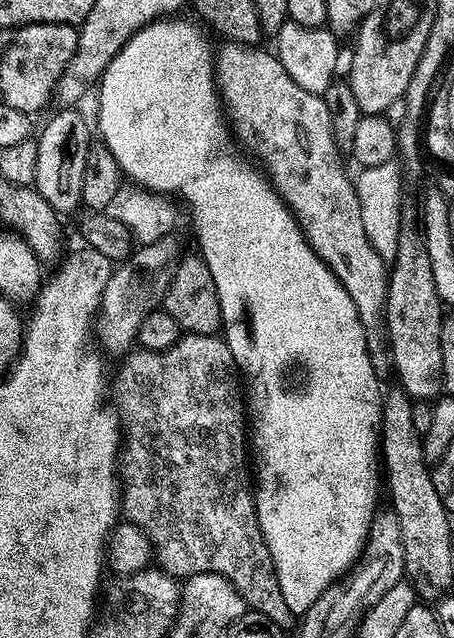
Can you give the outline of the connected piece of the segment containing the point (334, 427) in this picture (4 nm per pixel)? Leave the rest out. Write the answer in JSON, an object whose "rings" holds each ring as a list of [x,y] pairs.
{"rings":[[[156,20],[150,22],[148,26],[144,26],[142,30],[138,30],[125,45],[117,52],[117,56],[113,56],[113,60],[105,68],[103,77],[98,83],[97,91],[99,90],[99,134],[98,137],[107,145],[109,152],[113,152],[113,160],[117,160],[117,164],[122,168],[124,175],[132,183],[138,184],[140,187],[148,190],[154,190],[163,194],[170,193],[169,190],[175,190],[179,186],[179,194],[185,201],[191,205],[191,218],[195,221],[195,234],[199,237],[199,246],[201,249],[201,257],[205,260],[205,264],[209,264],[209,272],[213,272],[213,284],[217,284],[217,296],[221,300],[221,316],[223,324],[221,327],[222,337],[225,339],[229,352],[233,352],[235,357],[235,365],[242,377],[245,379],[245,402],[249,407],[249,446],[253,451],[253,493],[255,495],[255,511],[257,512],[257,520],[261,524],[261,532],[265,536],[265,544],[269,548],[269,552],[273,556],[273,564],[277,572],[277,580],[281,584],[281,596],[285,596],[285,604],[289,604],[289,608],[294,611],[297,616],[301,616],[304,611],[308,610],[315,601],[324,594],[334,582],[339,581],[341,572],[348,569],[347,562],[354,563],[356,559],[362,555],[363,547],[368,545],[369,535],[372,533],[372,523],[377,518],[377,509],[375,505],[379,502],[379,490],[381,494],[381,447],[379,444],[379,428],[383,425],[383,400],[381,397],[381,389],[379,390],[379,378],[377,368],[371,363],[371,350],[367,346],[367,338],[369,331],[361,324],[361,316],[357,312],[357,308],[353,304],[353,300],[349,296],[349,292],[345,292],[345,288],[337,280],[337,276],[325,263],[311,251],[311,246],[307,243],[307,237],[301,232],[301,228],[297,224],[297,220],[291,215],[291,210],[287,203],[279,197],[274,186],[258,169],[253,170],[246,166],[243,162],[238,162],[231,154],[226,154],[223,151],[223,130],[225,134],[225,118],[221,113],[221,102],[217,97],[217,91],[214,85],[213,71],[213,50],[207,47],[205,39],[199,35],[199,30],[195,26],[190,26],[187,22],[171,22],[175,20]]]}

